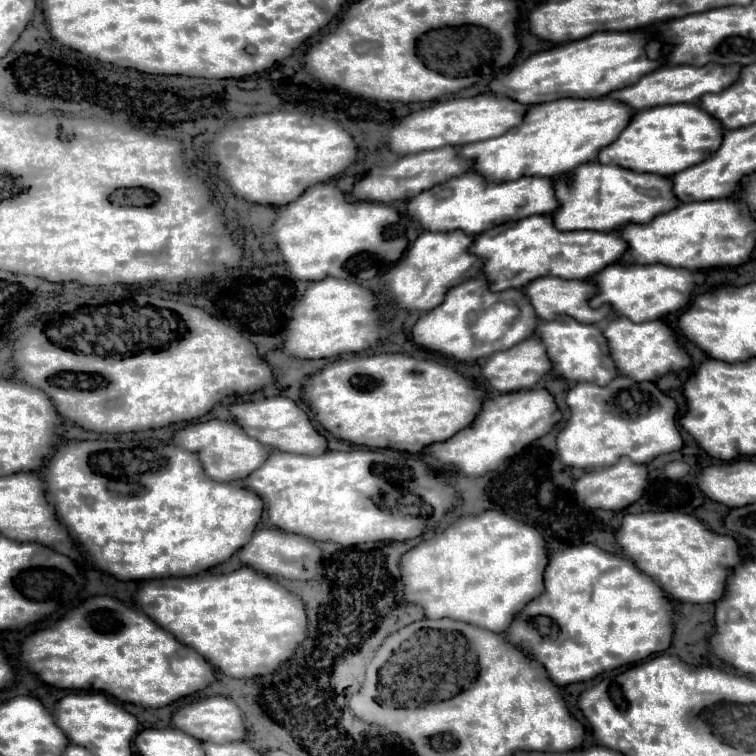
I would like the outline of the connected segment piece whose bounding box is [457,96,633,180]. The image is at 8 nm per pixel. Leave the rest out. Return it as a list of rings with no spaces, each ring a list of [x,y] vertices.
[[[561,98],[553,102],[535,104],[525,112],[525,120],[513,132],[497,136],[493,140],[481,140],[481,144],[465,144],[457,150],[463,160],[475,160],[473,170],[489,180],[519,180],[521,176],[553,178],[575,170],[579,164],[597,158],[597,152],[611,144],[621,130],[629,124],[633,110],[621,102],[607,98]]]

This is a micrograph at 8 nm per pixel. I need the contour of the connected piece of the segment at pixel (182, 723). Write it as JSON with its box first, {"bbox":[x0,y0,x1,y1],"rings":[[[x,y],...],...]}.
{"bbox":[171,696,245,742],"rings":[[[211,696],[179,708],[171,716],[171,726],[205,742],[235,742],[245,738],[239,708],[225,696]]]}

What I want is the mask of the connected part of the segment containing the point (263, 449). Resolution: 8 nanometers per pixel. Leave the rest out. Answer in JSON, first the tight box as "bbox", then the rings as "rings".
{"bbox":[169,420,269,482],"rings":[[[223,420],[187,424],[173,432],[169,444],[177,444],[189,452],[197,452],[201,464],[205,464],[205,474],[217,482],[235,482],[245,478],[247,474],[257,470],[269,454],[267,446],[247,436],[235,422],[223,422]]]}

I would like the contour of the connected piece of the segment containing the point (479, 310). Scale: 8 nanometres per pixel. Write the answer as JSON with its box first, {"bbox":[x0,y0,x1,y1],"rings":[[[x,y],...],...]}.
{"bbox":[411,278,537,362],"rings":[[[473,278],[459,284],[457,288],[451,288],[445,294],[443,304],[423,314],[411,328],[411,336],[421,348],[439,352],[459,362],[473,362],[477,358],[491,356],[493,352],[501,352],[529,338],[535,330],[535,324],[537,316],[533,314],[533,308],[521,290],[513,288],[505,292],[489,292],[487,282],[483,278]]]}

